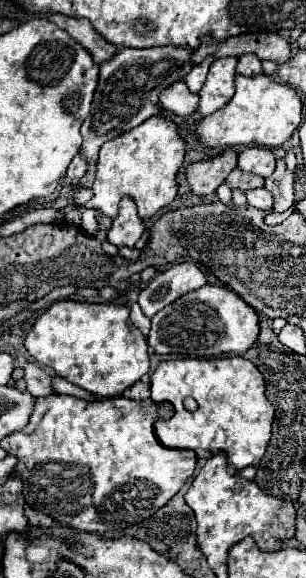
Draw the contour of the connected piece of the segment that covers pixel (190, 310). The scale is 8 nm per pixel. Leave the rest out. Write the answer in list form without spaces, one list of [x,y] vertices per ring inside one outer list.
[[[203,286],[173,304],[165,306],[151,318],[149,346],[155,354],[181,354],[189,358],[211,358],[219,354],[243,354],[259,334],[257,312],[235,292],[223,286]]]

